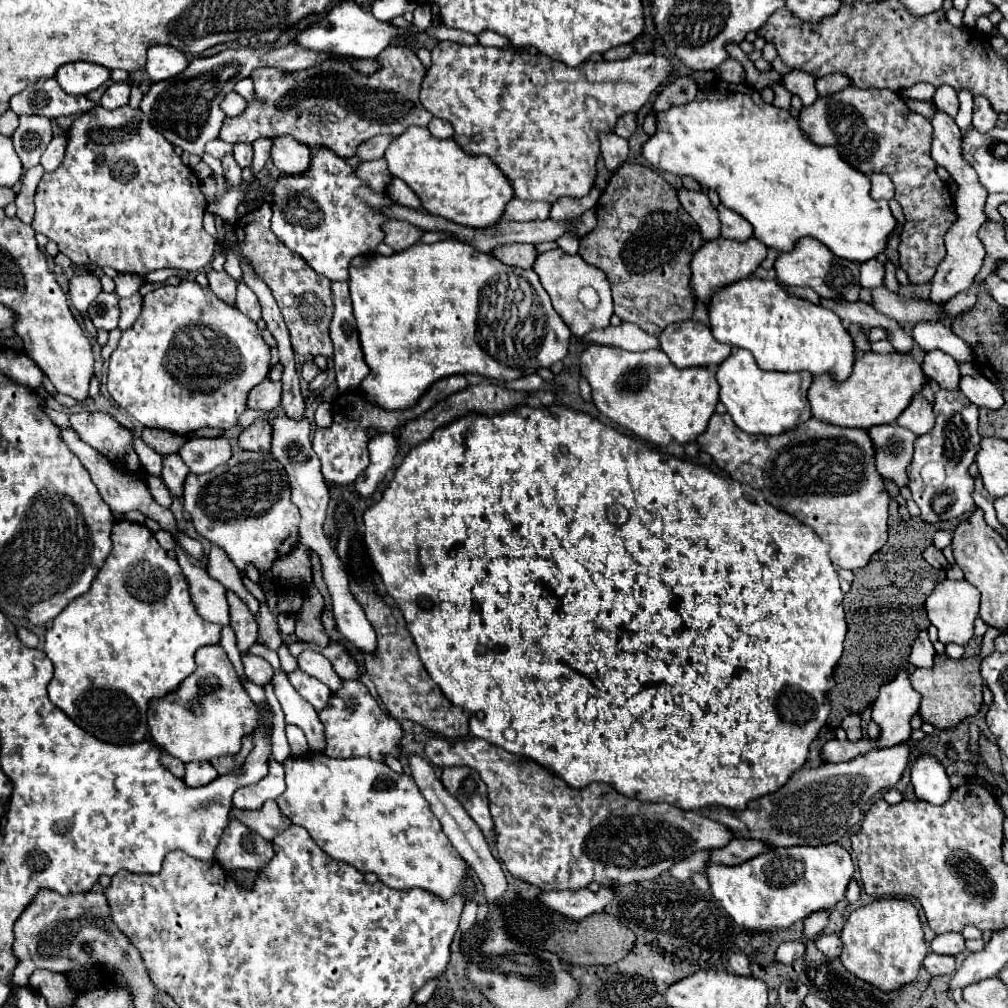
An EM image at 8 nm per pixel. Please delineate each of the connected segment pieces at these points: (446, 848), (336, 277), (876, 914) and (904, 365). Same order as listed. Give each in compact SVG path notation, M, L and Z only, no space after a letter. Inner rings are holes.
M310 752L310 754L304 754L304 756L290 756L286 762L284 762L284 772L286 772L286 792L276 798L276 804L280 806L282 814L290 818L292 824L298 824L298 826L304 826L310 836L314 838L314 842L334 860L338 862L346 862L346 864L352 864L354 868L358 868L360 872L374 872L380 882L384 882L386 886L394 888L394 890L408 890L408 888L422 888L434 896L438 896L440 900L452 900L454 896L460 896L464 902L472 900L474 894L476 894L476 884L474 880L470 878L470 870L468 870L468 864L464 862L464 858L458 856L458 852L454 852L454 846L450 844L450 840L446 840L446 834L442 832L442 826L438 824L438 818L430 812L430 806L426 804L426 798L420 794L416 782L412 776L408 774L398 774L394 772L392 768L388 768L384 762L378 762L378 760L370 760L370 758L330 758L330 756L324 756L322 752Z
M328 148L312 154L310 168L300 176L284 176L278 180L272 196L272 230L296 254L300 254L318 274L332 282L348 280L350 260L360 254L370 254L384 240L380 226L384 216L372 212L392 200L376 194L354 176L354 168Z
M880 898L854 910L842 928L840 938L844 942L840 954L842 964L852 974L884 992L912 982L928 954L918 910L912 902L902 898Z
M866 352L864 356L856 358L850 378L844 380L842 384L834 384L830 376L814 378L808 390L808 404L812 408L812 418L816 420L834 426L866 430L876 424L894 422L910 404L912 396L922 390L924 382L926 376L910 354L894 352L884 356L884 354Z

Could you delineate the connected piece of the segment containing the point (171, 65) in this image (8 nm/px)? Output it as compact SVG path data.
M156 44L156 46L148 48L148 62L144 68L152 82L168 80L168 78L180 74L186 66L188 66L186 56L172 46Z

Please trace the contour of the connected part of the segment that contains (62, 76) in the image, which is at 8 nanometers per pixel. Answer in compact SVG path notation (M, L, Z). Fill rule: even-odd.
M70 62L56 72L56 80L66 94L86 96L110 78L110 70L90 62Z

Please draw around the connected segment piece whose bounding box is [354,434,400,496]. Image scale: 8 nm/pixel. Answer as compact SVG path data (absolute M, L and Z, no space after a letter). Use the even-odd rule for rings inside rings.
M378 434L368 442L370 466L362 476L358 476L356 492L360 496L370 496L376 486L386 478L388 470L394 466L394 460L400 452L400 440L396 434Z

